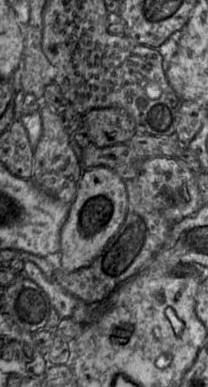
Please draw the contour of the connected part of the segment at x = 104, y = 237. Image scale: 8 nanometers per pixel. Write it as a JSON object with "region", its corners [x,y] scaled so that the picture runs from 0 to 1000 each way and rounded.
{"region":[[[500,429],[404,437],[327,561],[293,592],[293,695],[346,703],[428,687],[591,579],[611,532],[601,470],[558,444]]]}

